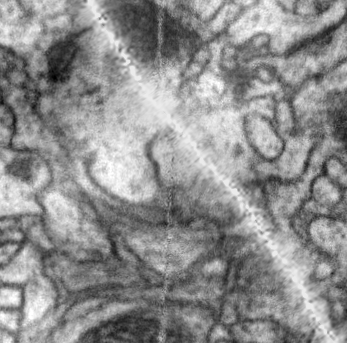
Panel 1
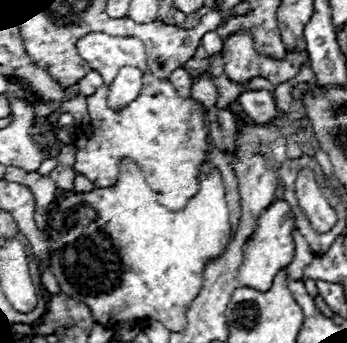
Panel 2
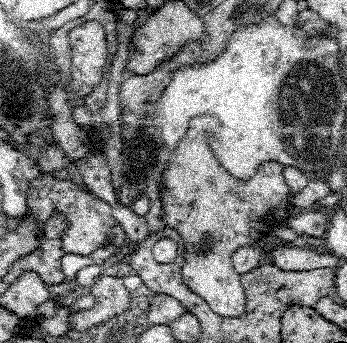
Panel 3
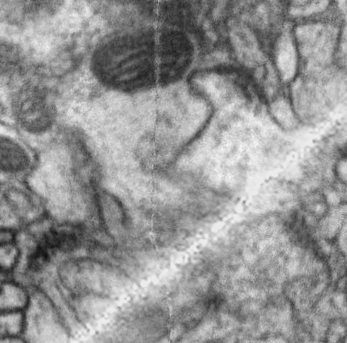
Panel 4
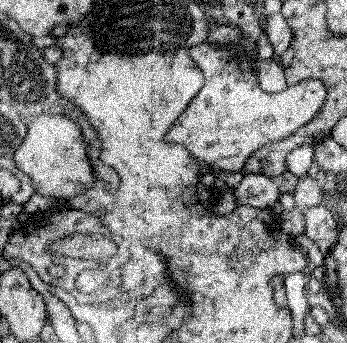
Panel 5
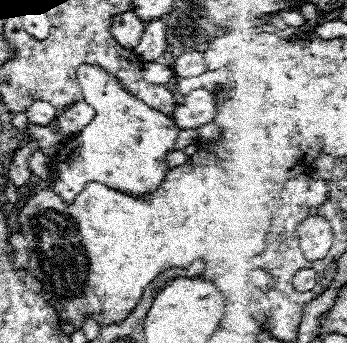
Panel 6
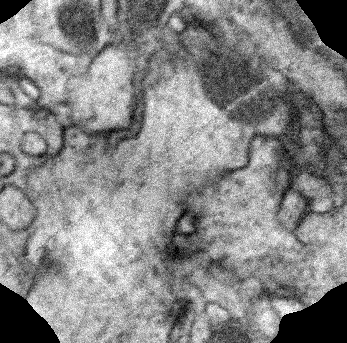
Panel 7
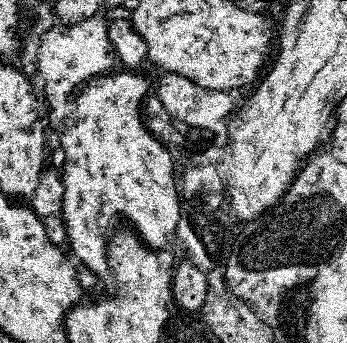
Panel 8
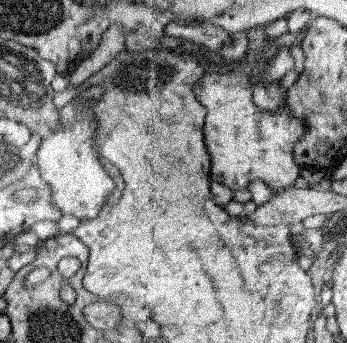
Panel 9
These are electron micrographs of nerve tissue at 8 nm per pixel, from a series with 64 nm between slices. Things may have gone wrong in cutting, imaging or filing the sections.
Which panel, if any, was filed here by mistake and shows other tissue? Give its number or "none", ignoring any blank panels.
8

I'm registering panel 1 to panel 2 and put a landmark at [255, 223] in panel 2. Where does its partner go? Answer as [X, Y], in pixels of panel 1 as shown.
[103, 220]

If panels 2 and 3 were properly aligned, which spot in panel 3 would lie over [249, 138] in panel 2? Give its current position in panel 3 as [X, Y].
[122, 141]

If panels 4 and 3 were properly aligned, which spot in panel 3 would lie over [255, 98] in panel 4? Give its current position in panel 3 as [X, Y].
[261, 226]

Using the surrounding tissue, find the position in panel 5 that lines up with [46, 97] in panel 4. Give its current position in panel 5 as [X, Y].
[37, 68]

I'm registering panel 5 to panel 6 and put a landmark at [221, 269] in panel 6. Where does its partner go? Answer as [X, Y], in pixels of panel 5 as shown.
[101, 190]

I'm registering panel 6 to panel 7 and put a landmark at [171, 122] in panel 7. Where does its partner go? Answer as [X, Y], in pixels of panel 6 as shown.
[133, 255]

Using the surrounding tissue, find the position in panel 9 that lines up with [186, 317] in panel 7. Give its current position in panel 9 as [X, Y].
[300, 248]

